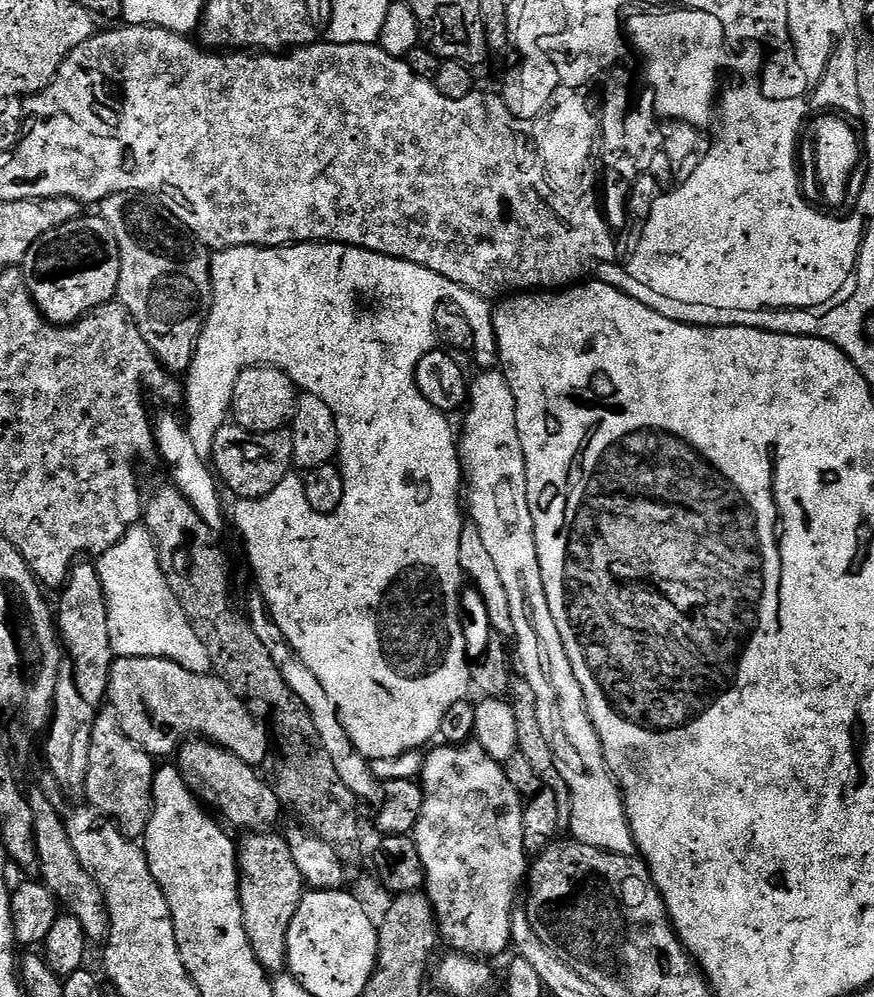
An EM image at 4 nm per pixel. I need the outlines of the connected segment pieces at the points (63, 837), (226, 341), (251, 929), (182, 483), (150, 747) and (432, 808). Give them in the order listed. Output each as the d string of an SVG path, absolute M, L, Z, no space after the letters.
M60 818L37 819L35 835L39 879L54 893L57 901L66 909L67 915L78 918L78 922L82 922L82 930L88 935L89 941L107 940L108 912L104 908L104 897L101 896L100 888L92 881L92 877L78 862L74 848L68 841L68 832L63 828L63 821Z
M309 242L306 244L290 244L283 248L255 248L255 246L238 246L222 248L211 253L212 257L212 305L208 320L200 331L196 349L192 355L192 364L186 373L186 383L182 388L183 403L188 403L189 421L203 422L206 419L218 419L222 416L220 400L231 401L234 394L234 382L246 368L267 366L279 368L292 379L301 393L309 392L314 398L322 398L336 419L340 435L338 467L344 479L342 506L329 516L310 510L310 502L306 502L306 490L303 479L296 474L289 474L266 494L257 500L240 500L237 508L230 512L230 520L236 523L240 536L244 539L244 548L248 551L248 564L256 571L255 587L264 595L268 603L268 613L282 630L284 643L299 656L318 682L322 682L322 690L330 694L340 717L346 734L350 734L350 742L364 755L368 761L386 758L398 758L407 752L423 749L427 740L436 740L442 718L450 706L469 695L472 683L472 669L468 660L468 648L464 645L464 628L460 625L460 587L465 587L466 577L458 562L458 538L462 538L462 530L466 518L460 514L460 456L464 459L464 472L468 475L468 508L472 511L471 523L478 526L482 534L482 542L490 559L494 561L498 574L506 586L506 598L510 598L510 618L516 652L520 655L522 679L534 690L536 709L538 710L538 726L542 726L542 734L546 742L550 742L550 750L554 750L556 769L563 787L568 787L572 795L572 832L575 839L586 846L594 846L603 852L612 852L619 856L630 856L637 851L636 839L628 825L628 815L624 812L624 798L604 757L604 747L588 717L588 707L582 694L582 686L578 686L578 678L574 678L574 670L570 666L570 658L566 658L566 646L562 646L562 634L558 634L558 626L554 622L554 614L550 614L550 602L546 602L546 590L542 582L542 570L538 562L538 550L534 538L534 518L530 518L530 502L526 498L526 462L522 454L522 442L518 438L518 418L514 394L506 382L503 371L484 372L470 384L464 433L460 436L460 452L456 449L456 436L452 433L452 424L447 415L439 412L422 394L416 385L416 367L427 352L437 347L436 331L434 330L434 314L438 306L451 302L457 311L462 312L473 331L474 346L472 358L482 368L496 368L499 365L497 336L494 334L491 303L483 296L466 291L449 280L443 280L434 270L426 270L414 262L399 260L381 252L371 252L365 248L355 248L353 244L333 244L331 242Z
M260 830L245 835L248 837L239 841L240 905L246 938L250 938L256 960L265 972L280 974L285 971L288 963L287 930L305 894L306 885L288 850L287 839L283 835L271 836L270 833L268 830Z
M164 412L160 417L155 417L156 452L168 463L168 468L172 471L171 483L187 498L190 506L194 506L202 522L206 522L206 526L217 530L223 529L224 520L226 524L226 508L224 512L223 506L220 505L221 489L218 487L217 477L202 455L197 441L195 444L191 434L184 429L185 421L181 420L172 412Z
M122 657L113 659L106 697L111 711L116 713L118 722L130 738L141 750L153 758L168 756L177 751L189 738L199 738L209 744L217 744L227 752L233 752L244 764L259 766L268 756L270 748L270 728L261 717L255 716L244 701L214 674L199 676L184 670L162 657Z
M467 742L459 746L441 746L424 757L424 768L418 783L424 792L422 810L414 829L418 854L422 858L426 895L436 915L441 941L449 944L453 953L473 958L500 956L509 951L512 942L512 899L516 887L525 883L530 867L524 850L522 818L525 801L510 782L499 764L482 746Z

